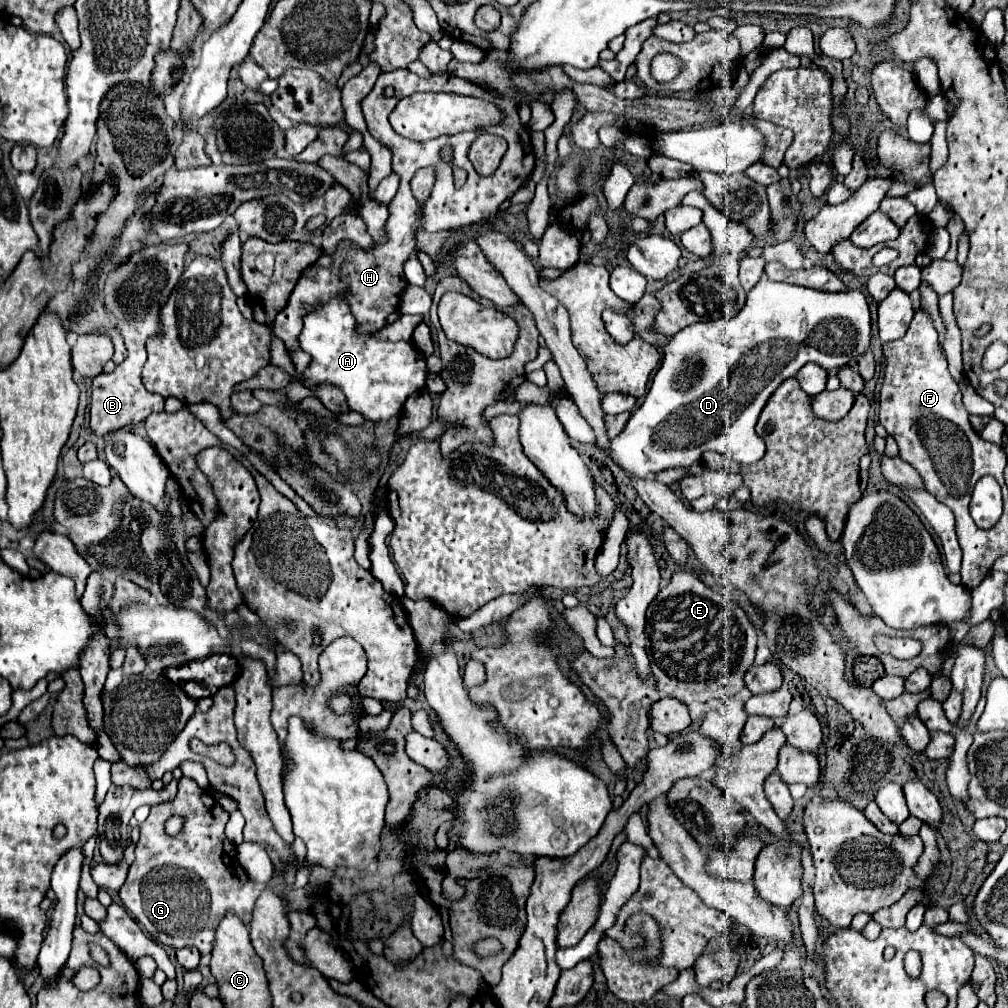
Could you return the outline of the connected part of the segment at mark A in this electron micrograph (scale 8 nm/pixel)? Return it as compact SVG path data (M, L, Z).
M332 298L308 312L298 342L312 356L308 368L302 372L302 384L306 388L316 388L322 382L338 386L346 396L348 407L372 422L398 416L406 398L420 392L428 376L424 354L412 342L384 342L374 338L374 332L358 332L348 300L342 298Z

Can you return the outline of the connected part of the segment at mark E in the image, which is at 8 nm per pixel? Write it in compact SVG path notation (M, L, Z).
M680 570L672 576L670 584L658 592L646 612L646 652L656 676L656 686L662 696L672 696L690 702L708 702L712 698L728 698L744 688L744 674L754 664L756 628L750 624L746 612L730 598L716 594L694 572Z

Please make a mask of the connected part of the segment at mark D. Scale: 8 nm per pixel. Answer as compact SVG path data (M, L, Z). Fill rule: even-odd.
M762 278L748 292L746 306L734 318L692 324L670 338L644 404L632 414L624 432L612 440L608 454L620 468L640 478L654 476L666 468L688 468L706 450L726 454L738 464L754 464L752 460L758 462L766 452L764 440L756 434L754 426L768 396L806 362L816 362L826 370L838 370L850 358L864 354L868 346L870 312L862 292L846 290L828 294Z

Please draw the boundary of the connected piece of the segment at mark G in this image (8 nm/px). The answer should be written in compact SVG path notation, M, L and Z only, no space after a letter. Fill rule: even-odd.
M182 778L178 784L178 794L172 802L152 806L148 820L140 826L140 840L136 844L136 860L130 866L128 880L120 888L120 900L128 912L148 930L152 938L170 948L196 946L202 956L212 952L214 932L228 910L232 910L244 924L250 924L252 908L264 884L258 884L246 876L236 860L236 846L226 838L224 824L228 822L228 812L218 804L216 798L208 796L192 778ZM172 816L182 816L184 824L176 836L164 832L164 822Z

